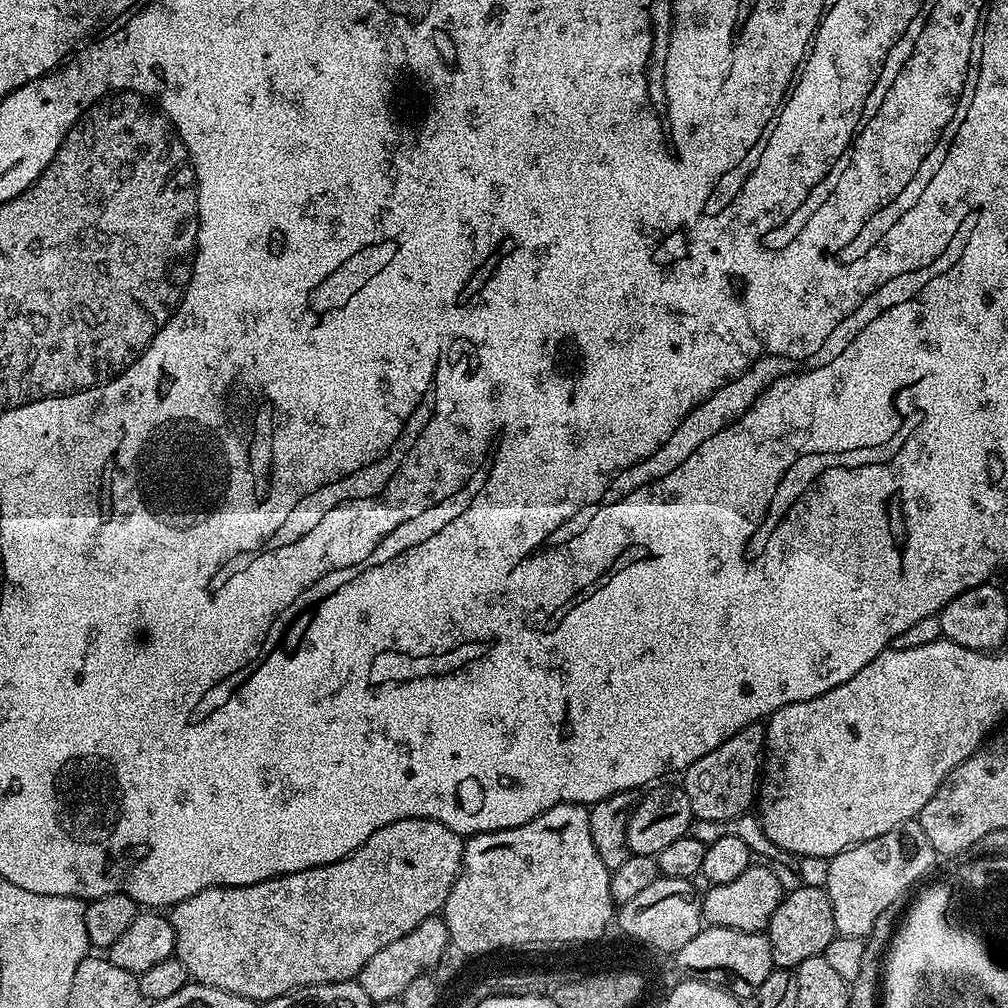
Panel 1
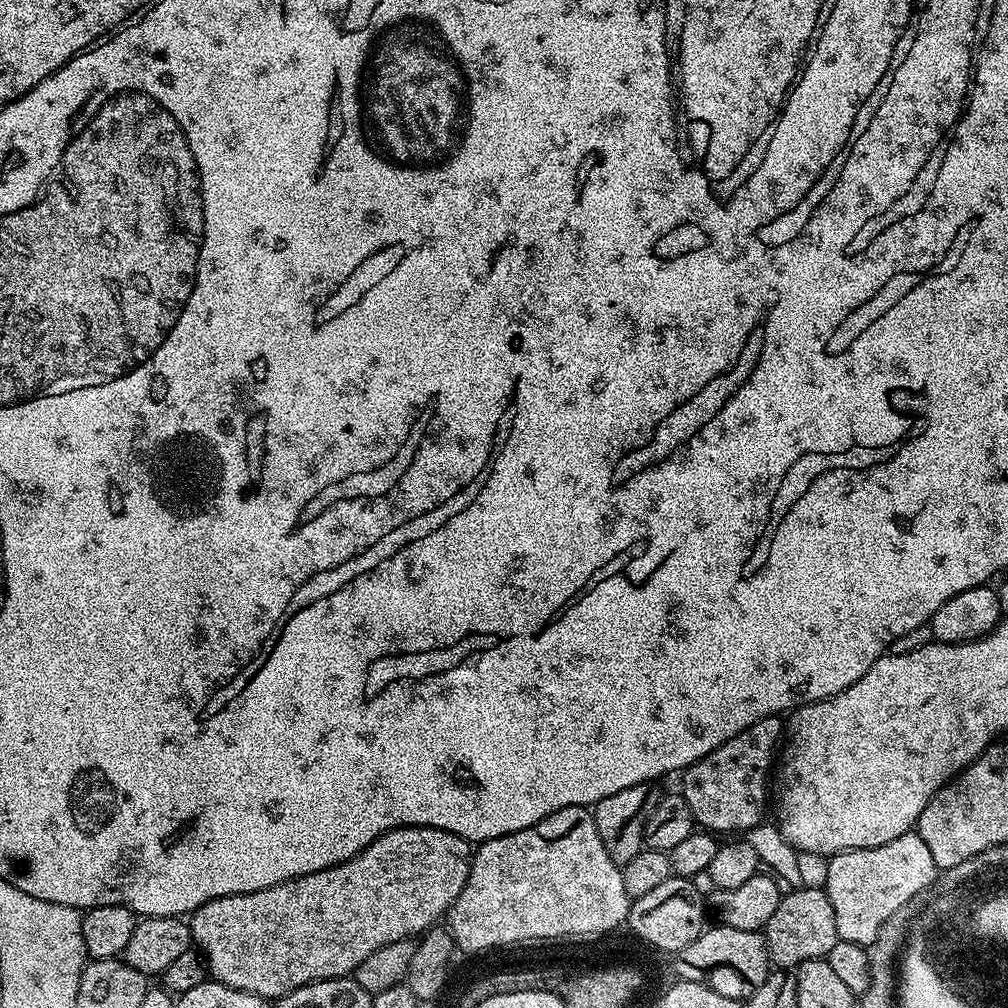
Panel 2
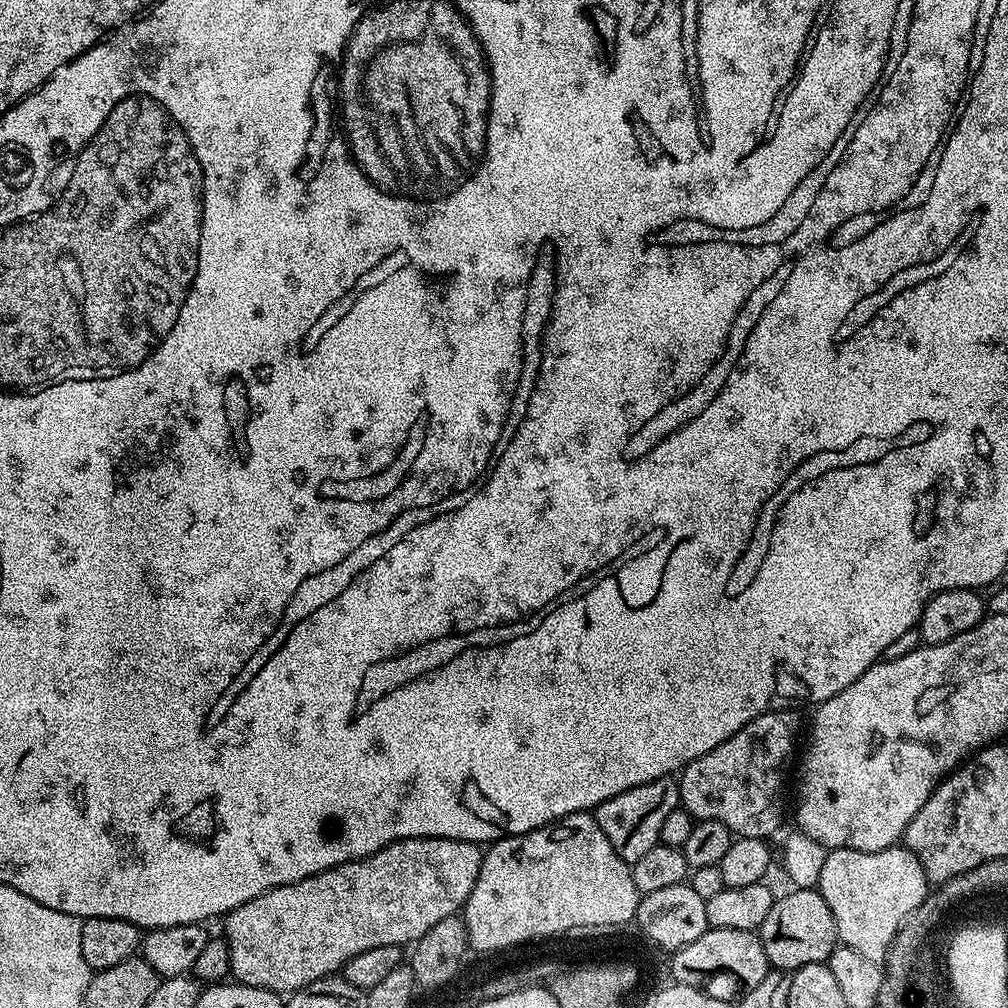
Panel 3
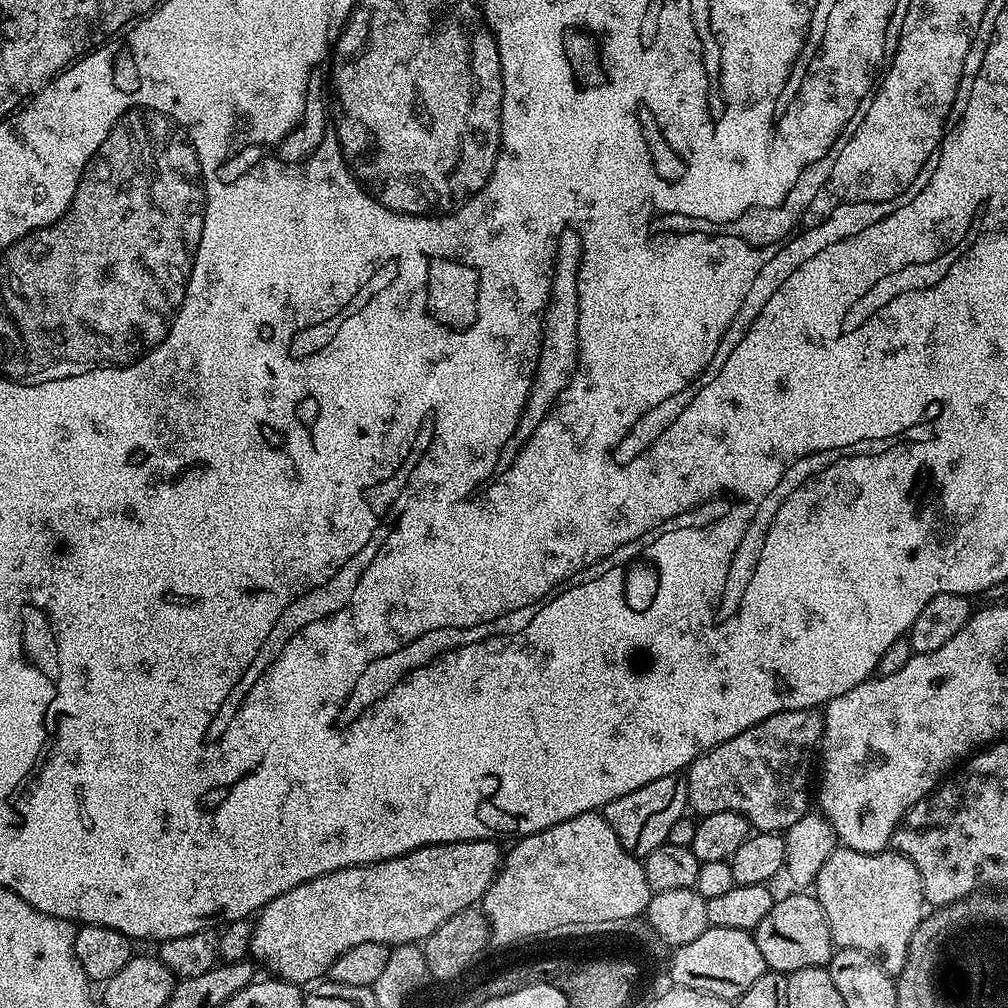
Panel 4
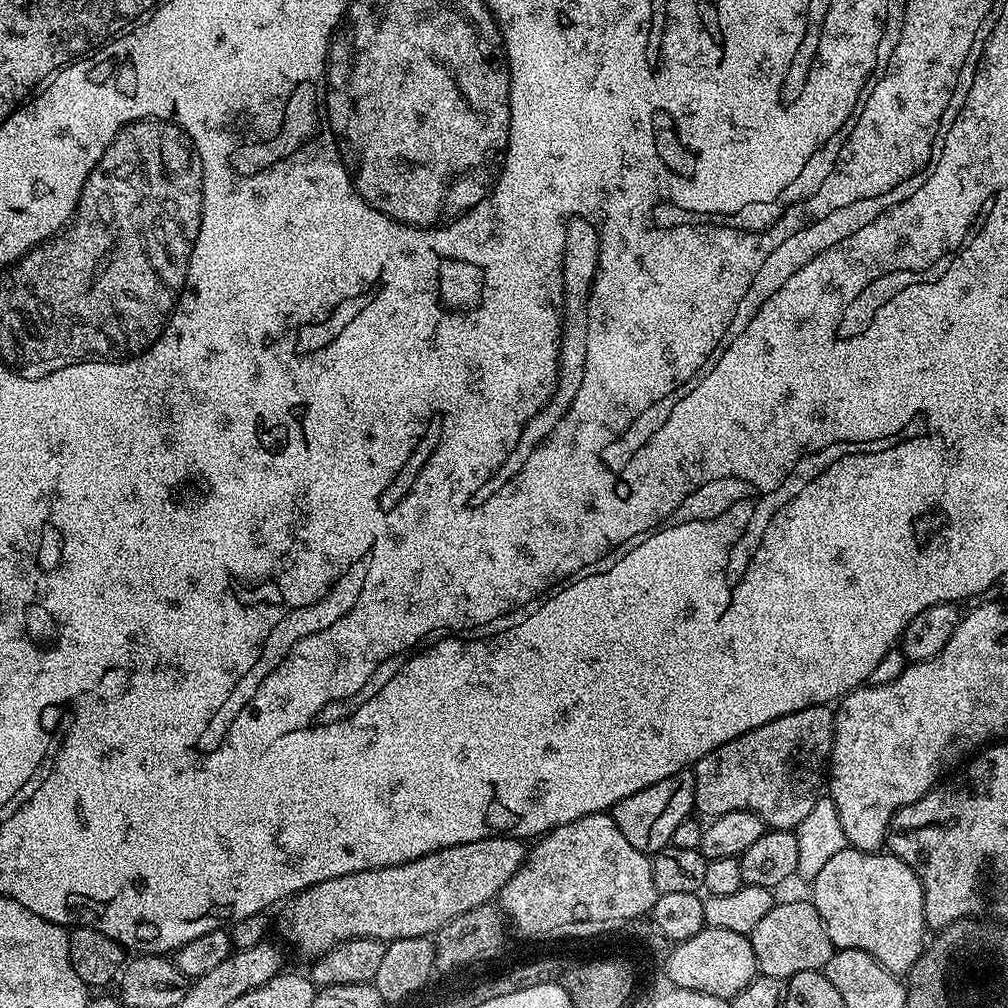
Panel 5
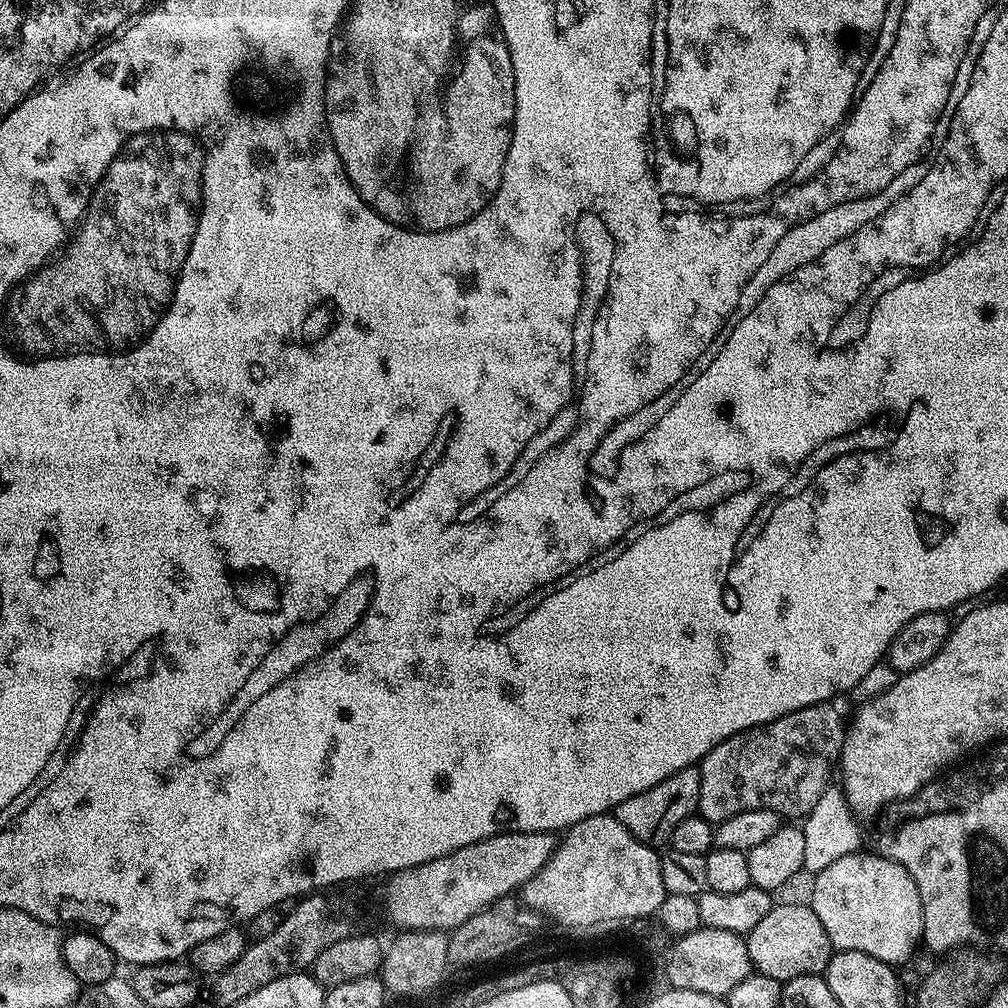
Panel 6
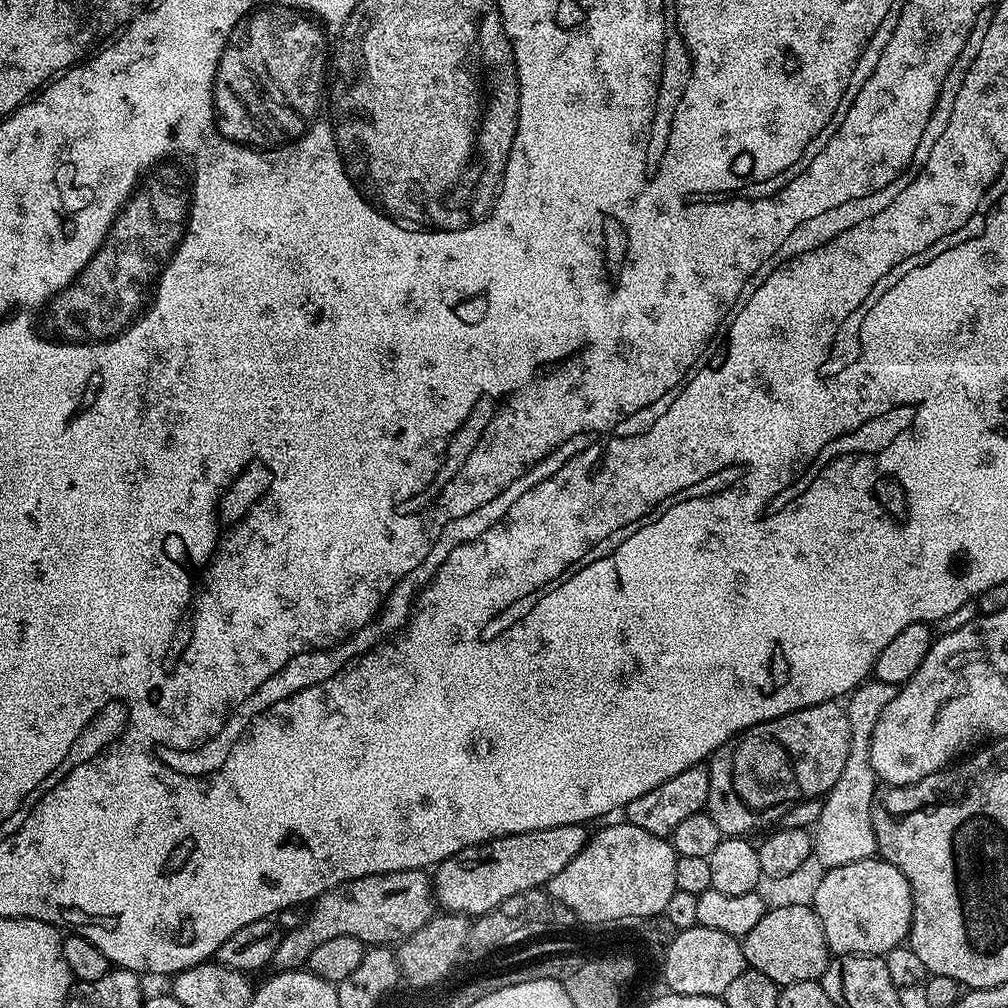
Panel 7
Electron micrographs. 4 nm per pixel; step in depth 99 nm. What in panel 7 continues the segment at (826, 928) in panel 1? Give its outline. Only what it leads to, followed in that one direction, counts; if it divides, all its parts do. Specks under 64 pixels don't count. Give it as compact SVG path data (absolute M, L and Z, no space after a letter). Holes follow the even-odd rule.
M806 905L767 909L758 926L742 937L742 947L745 965L766 974L766 978L781 986L819 980L830 959L822 922L816 917L816 909Z

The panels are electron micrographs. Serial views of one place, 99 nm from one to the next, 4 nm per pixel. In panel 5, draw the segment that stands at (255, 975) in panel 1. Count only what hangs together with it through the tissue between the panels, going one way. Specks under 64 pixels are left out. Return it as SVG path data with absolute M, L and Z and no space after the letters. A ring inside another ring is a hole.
M511 834L507 836L488 836L484 840L478 842L466 842L458 846L450 846L449 848L439 848L436 852L428 852L422 858L411 860L405 864L395 864L394 866L386 866L385 868L375 868L374 870L362 870L354 874L346 874L342 878L330 878L326 882L318 882L314 886L310 886L305 892L297 892L291 897L288 909L284 912L284 921L281 922L280 928L284 931L284 936L307 958L315 958L321 956L323 952L329 952L334 945L341 944L343 940L353 940L354 938L374 938L375 940L383 940L391 942L393 940L401 940L402 938L418 938L419 936L431 937L440 931L442 926L446 926L454 918L458 918L458 914L466 914L466 910L474 910L474 906L482 906L489 902L495 901L499 897L500 891L506 886L506 882L510 882L510 878L514 878L514 874L522 865L526 855L525 841Z

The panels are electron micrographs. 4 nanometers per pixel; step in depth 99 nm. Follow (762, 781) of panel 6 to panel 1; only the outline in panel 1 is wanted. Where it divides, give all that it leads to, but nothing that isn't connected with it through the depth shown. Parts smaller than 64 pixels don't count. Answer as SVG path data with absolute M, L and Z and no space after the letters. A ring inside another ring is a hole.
M757 722L738 730L734 738L726 738L722 746L710 750L698 762L684 769L682 787L690 798L690 810L698 820L737 820L753 807L762 779L762 765L766 755L766 728Z

